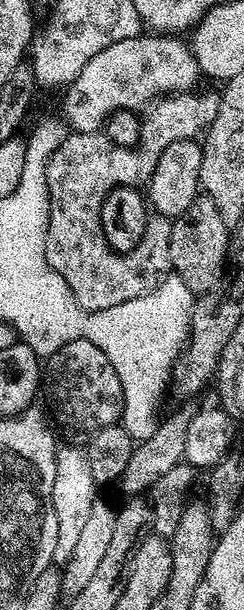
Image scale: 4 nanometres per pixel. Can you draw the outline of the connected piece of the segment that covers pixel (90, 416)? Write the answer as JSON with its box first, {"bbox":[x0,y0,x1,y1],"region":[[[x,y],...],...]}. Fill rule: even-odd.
{"bbox":[45,339,123,445],"region":[[[74,339],[57,353],[45,359],[45,395],[51,398],[53,423],[61,432],[64,440],[83,445],[91,436],[105,429],[106,426],[118,424],[123,418],[123,390],[121,377],[117,377],[117,369],[109,365],[109,357],[93,345],[93,341]]]}

